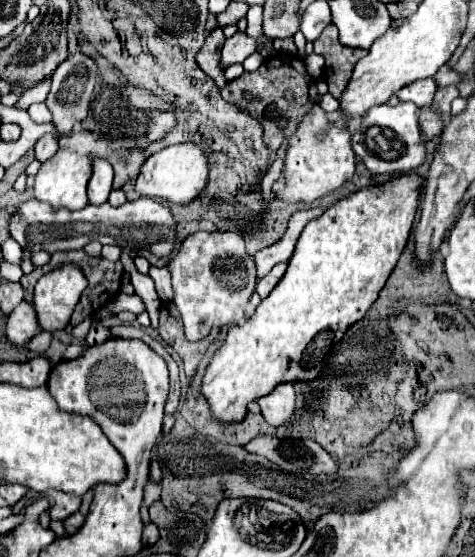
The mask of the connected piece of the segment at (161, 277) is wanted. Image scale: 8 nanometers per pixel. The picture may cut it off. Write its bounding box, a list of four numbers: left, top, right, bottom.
[149,266,173,302]

